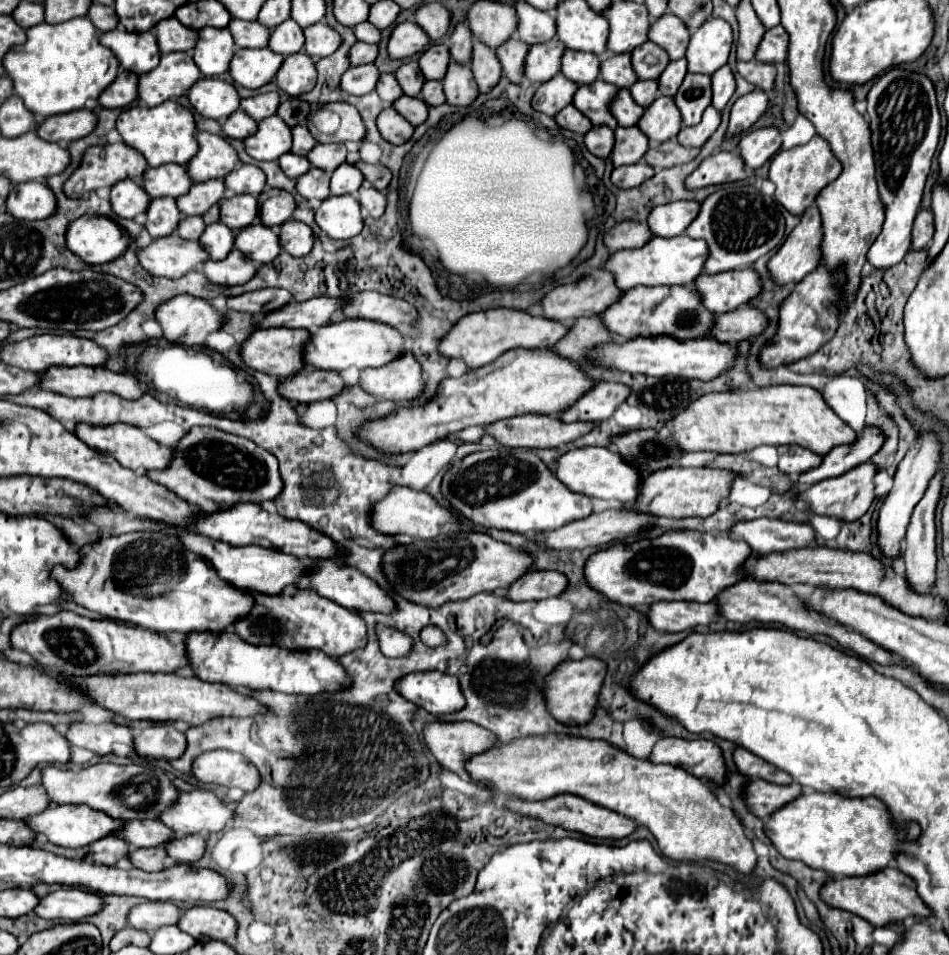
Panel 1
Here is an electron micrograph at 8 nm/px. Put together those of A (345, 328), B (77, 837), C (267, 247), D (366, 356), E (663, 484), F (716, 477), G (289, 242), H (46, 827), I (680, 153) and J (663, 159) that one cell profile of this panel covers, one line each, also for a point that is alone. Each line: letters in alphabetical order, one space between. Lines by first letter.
A D
B H
C
E F
G
I J

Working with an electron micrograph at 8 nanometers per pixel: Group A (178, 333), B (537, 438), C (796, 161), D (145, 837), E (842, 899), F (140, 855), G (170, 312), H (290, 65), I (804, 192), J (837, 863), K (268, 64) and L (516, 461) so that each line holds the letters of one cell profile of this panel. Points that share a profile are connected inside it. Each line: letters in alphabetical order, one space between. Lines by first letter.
A G
B
C I
D
E
F
H
J
K
L

